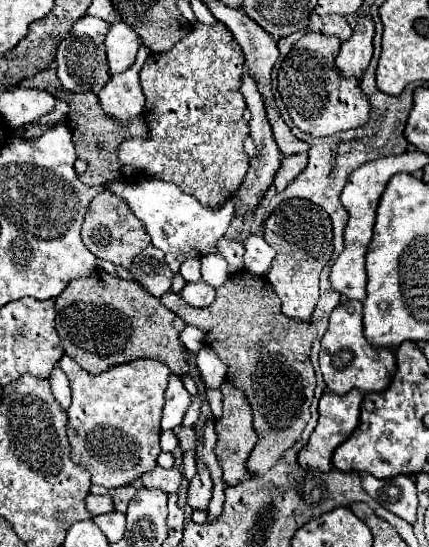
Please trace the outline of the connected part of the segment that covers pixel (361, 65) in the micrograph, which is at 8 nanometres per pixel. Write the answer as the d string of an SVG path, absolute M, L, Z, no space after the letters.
M357 17L357 27L353 35L349 37L349 41L341 45L341 51L335 59L335 65L343 79L347 77L361 79L373 55L373 45L371 45L373 35L375 35L375 27L371 17Z

